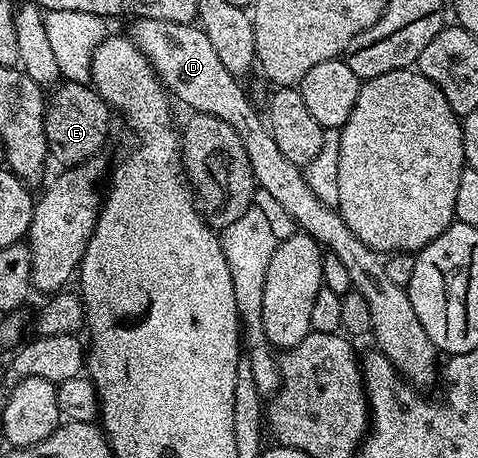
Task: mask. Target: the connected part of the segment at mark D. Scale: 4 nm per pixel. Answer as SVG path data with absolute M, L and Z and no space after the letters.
M138 18L131 24L134 25L128 29L130 39L144 54L144 58L148 58L148 62L154 67L154 72L158 79L162 81L162 86L167 93L177 103L179 100L180 103L187 104L190 110L195 113L215 115L216 118L220 118L220 120L228 122L228 125L234 127L244 144L244 149L247 151L255 185L261 191L272 194L272 198L276 198L276 202L280 202L284 214L291 216L295 225L301 231L317 240L329 255L340 258L340 263L348 269L351 289L358 292L360 298L364 298L364 302L368 302L368 310L372 313L370 331L372 340L378 343L375 344L377 351L386 355L388 362L392 362L392 366L397 372L411 384L421 386L421 384L430 384L433 380L435 383L440 372L440 360L438 364L440 353L428 338L428 334L424 334L424 326L420 326L420 318L416 318L416 310L412 310L412 302L410 296L406 293L406 289L396 286L396 282L391 282L388 279L388 274L384 274L383 257L364 242L360 242L360 238L356 238L356 234L352 234L352 230L348 230L341 214L337 210L329 208L327 204L322 204L320 198L316 198L316 194L312 194L312 186L308 186L305 171L299 165L288 162L288 158L284 158L284 154L280 154L280 146L276 146L276 138L272 138L270 125L266 123L263 113L259 109L257 112L250 105L245 90L238 85L241 84L239 77L230 74L227 67L220 62L220 57L216 54L215 47L211 45L211 40L205 34L203 28L194 24L160 22L156 18Z

